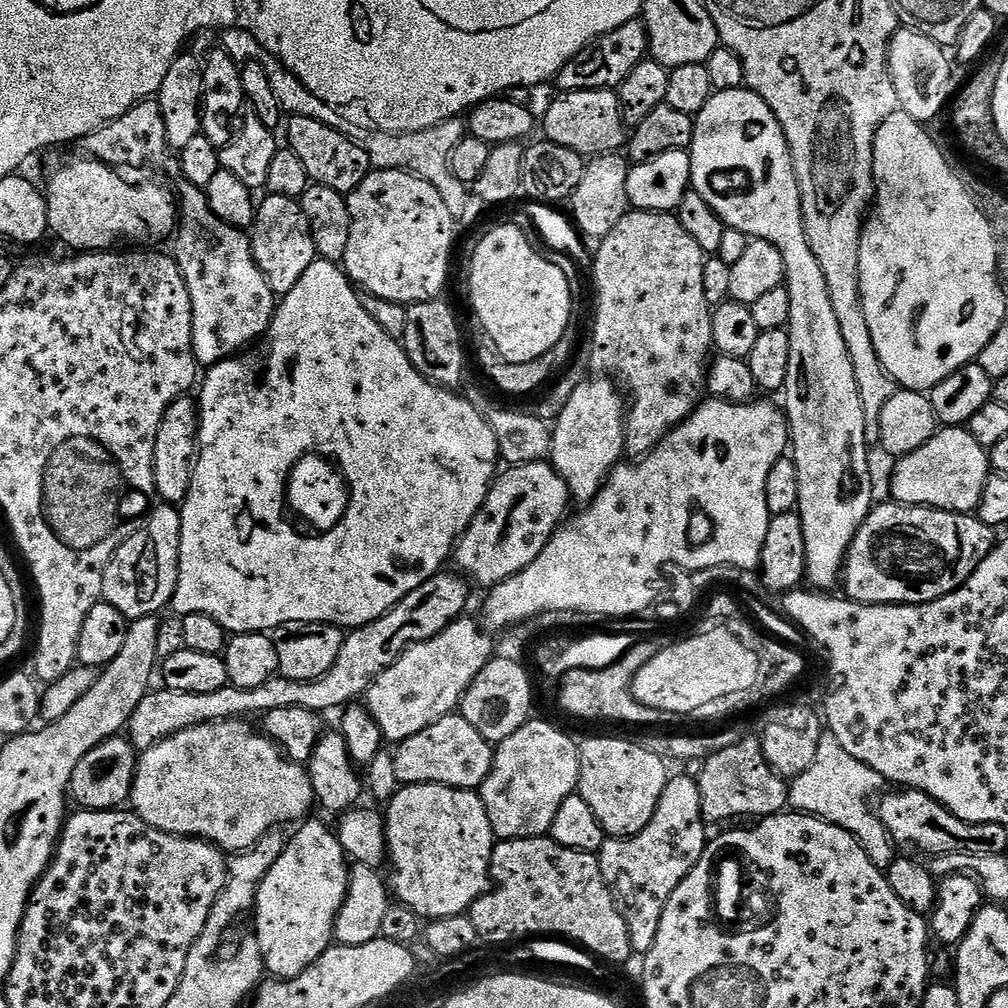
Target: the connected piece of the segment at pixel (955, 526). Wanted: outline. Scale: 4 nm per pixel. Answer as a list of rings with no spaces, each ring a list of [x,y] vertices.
[[[877,503],[873,507],[872,512],[862,522],[854,542],[848,547],[848,556],[844,560],[844,571],[842,573],[843,595],[847,599],[858,601],[859,604],[929,604],[930,601],[942,598],[946,594],[961,588],[970,578],[970,574],[974,574],[976,567],[991,554],[992,549],[998,543],[997,529],[986,526],[986,522],[982,522],[979,515],[963,512],[943,512],[940,508],[922,508],[915,504],[887,503]]]

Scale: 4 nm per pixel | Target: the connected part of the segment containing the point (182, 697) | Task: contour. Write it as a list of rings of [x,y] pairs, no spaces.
[[[441,570],[434,578],[422,582],[422,586],[418,586],[418,590],[410,590],[410,594],[406,594],[406,598],[402,598],[402,602],[398,602],[390,611],[382,614],[382,618],[378,618],[361,628],[351,629],[344,637],[342,650],[338,650],[336,664],[330,670],[326,670],[326,674],[320,680],[294,682],[277,674],[262,686],[254,686],[253,688],[233,688],[229,686],[222,690],[214,690],[214,694],[186,694],[182,690],[170,690],[163,686],[157,687],[157,692],[156,689],[149,690],[142,698],[142,702],[138,702],[134,714],[130,714],[126,729],[128,740],[137,753],[141,753],[150,750],[150,746],[173,736],[178,730],[186,730],[190,726],[213,724],[219,720],[252,718],[255,712],[263,714],[270,710],[282,710],[286,706],[327,714],[331,708],[340,710],[353,702],[359,701],[367,693],[368,687],[376,681],[378,674],[382,674],[387,668],[394,666],[394,662],[398,662],[398,658],[406,649],[413,648],[415,644],[421,644],[438,634],[442,634],[442,630],[451,626],[453,620],[459,620],[465,615],[464,607],[468,604],[470,584],[463,575],[455,575],[451,576],[448,570]]]

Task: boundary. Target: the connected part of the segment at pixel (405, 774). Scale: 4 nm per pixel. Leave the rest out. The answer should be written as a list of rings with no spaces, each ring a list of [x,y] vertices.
[[[459,714],[442,717],[418,734],[399,741],[394,748],[394,771],[401,786],[441,784],[451,788],[479,789],[492,769],[493,745]]]

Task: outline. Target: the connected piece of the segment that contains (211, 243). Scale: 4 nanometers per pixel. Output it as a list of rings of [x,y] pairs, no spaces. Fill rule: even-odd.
[[[181,179],[180,185],[175,185],[174,192],[178,197],[178,227],[174,233],[174,241],[176,240],[176,249],[174,255],[176,257],[176,265],[182,270],[182,278],[186,282],[186,290],[190,290],[190,302],[192,303],[192,349],[194,350],[197,363],[204,368],[209,368],[218,363],[218,361],[231,359],[237,354],[243,353],[247,344],[252,344],[256,339],[263,337],[267,333],[268,328],[272,324],[272,316],[278,307],[278,297],[276,293],[270,290],[270,282],[266,282],[266,278],[262,274],[262,270],[258,270],[258,262],[254,258],[254,250],[249,233],[243,228],[235,228],[226,222],[222,222],[222,218],[218,218],[214,214],[214,210],[210,210],[210,202],[208,201],[208,193],[197,185],[192,185],[190,181]]]

